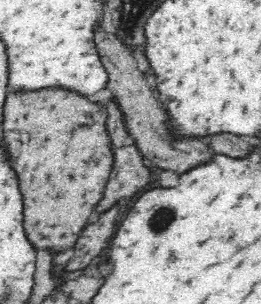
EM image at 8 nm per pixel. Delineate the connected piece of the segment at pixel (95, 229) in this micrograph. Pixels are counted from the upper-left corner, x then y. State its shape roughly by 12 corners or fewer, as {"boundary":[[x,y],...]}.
{"boundary":[[117,207],[81,232],[65,272],[85,270],[108,248]]}

